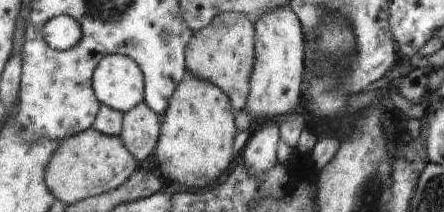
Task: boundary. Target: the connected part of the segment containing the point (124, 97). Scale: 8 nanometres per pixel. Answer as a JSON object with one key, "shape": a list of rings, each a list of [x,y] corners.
{"shape":[[[114,54],[104,57],[99,69],[95,72],[95,93],[103,105],[118,109],[125,115],[132,112],[146,99],[147,78],[142,67],[132,57],[125,54]]]}

